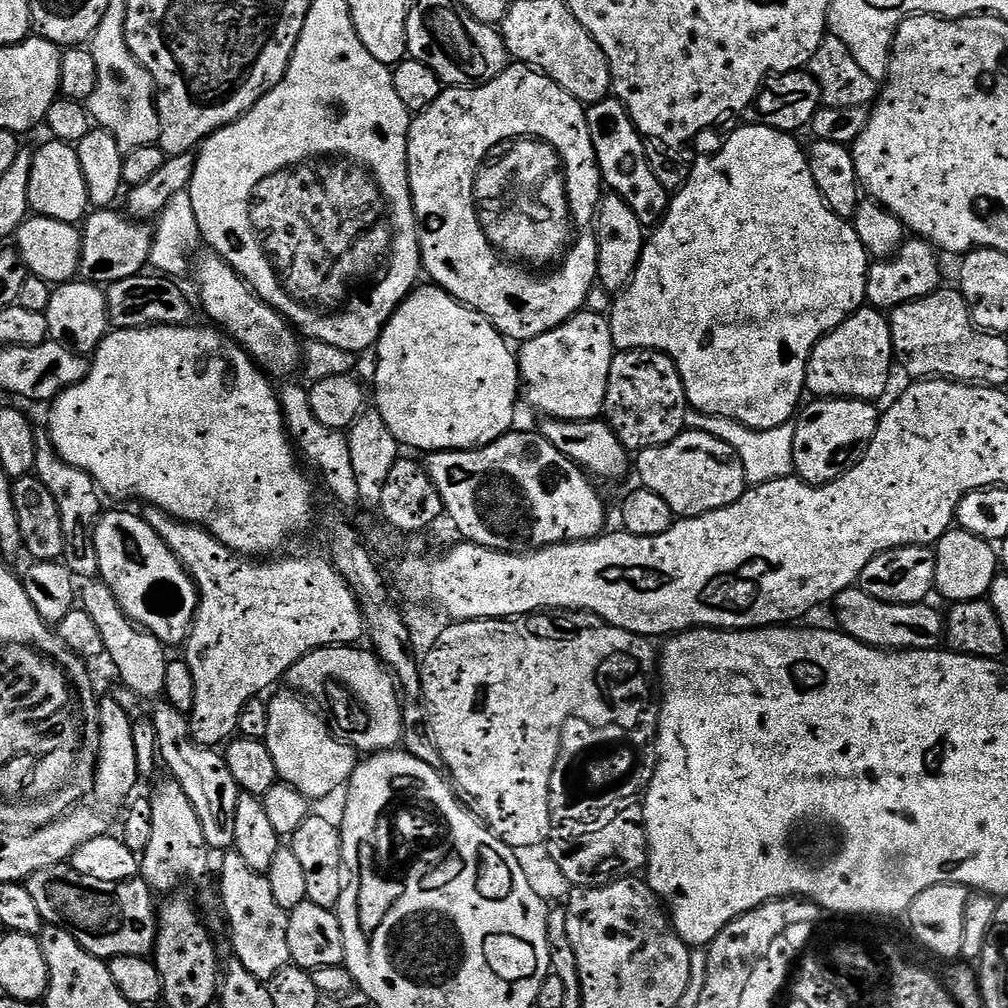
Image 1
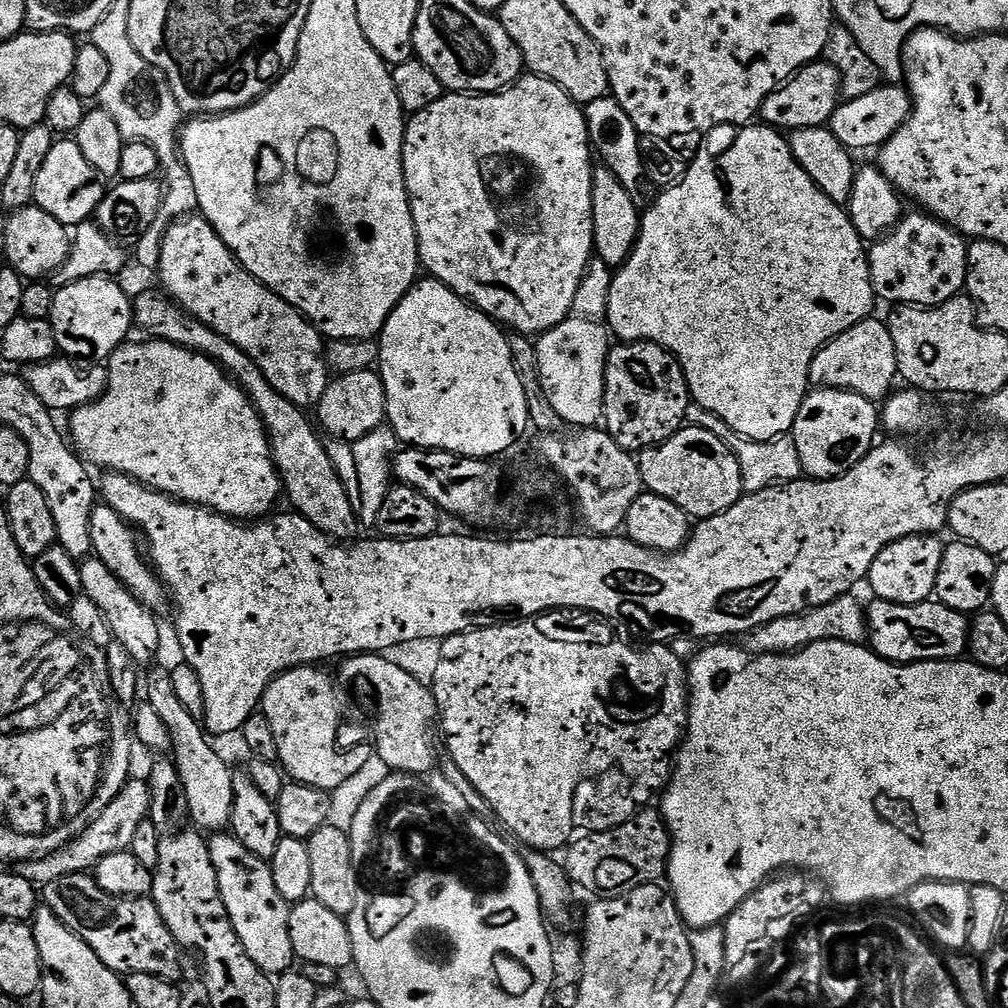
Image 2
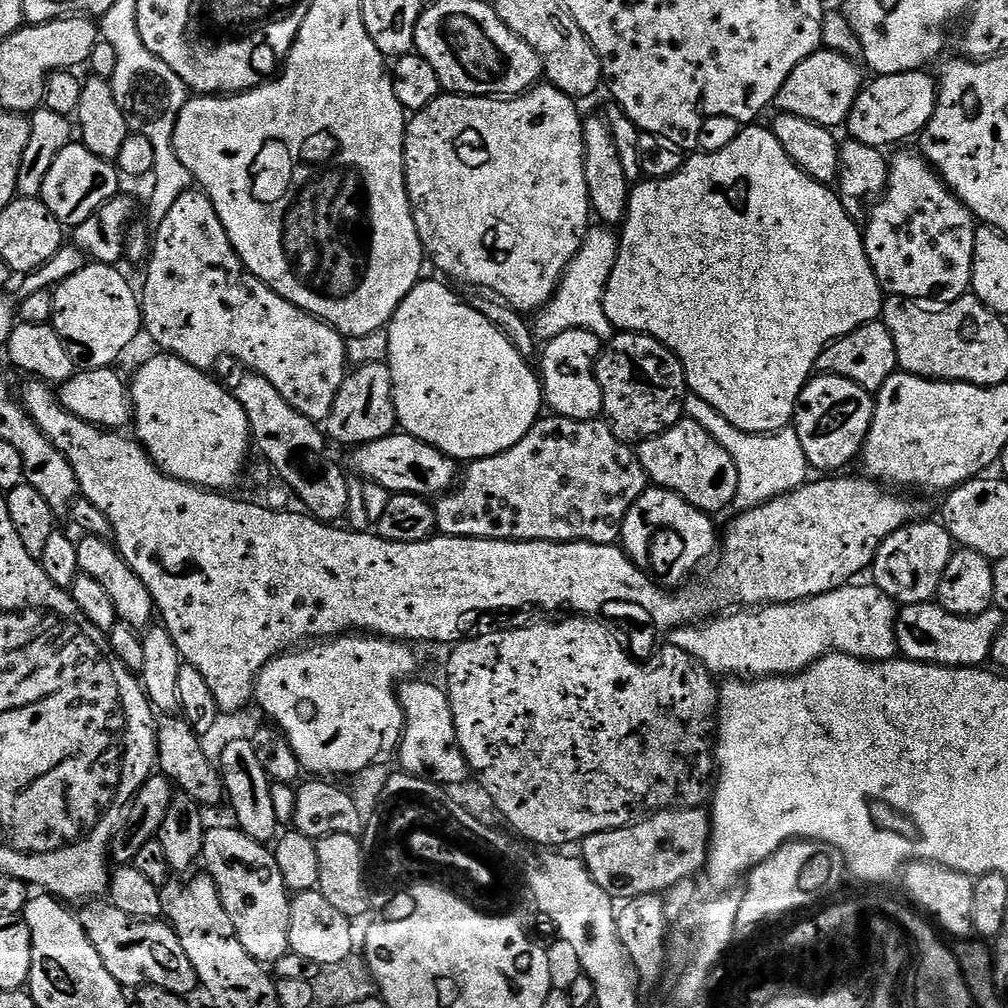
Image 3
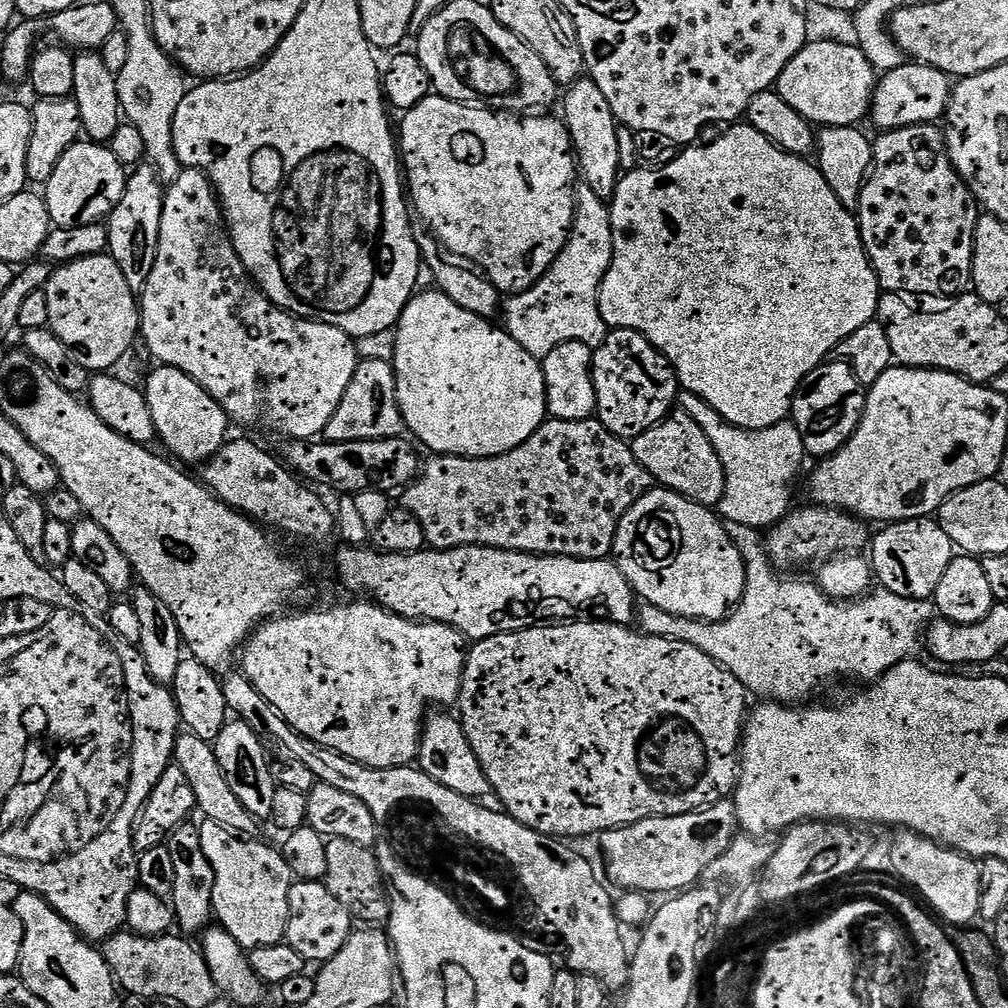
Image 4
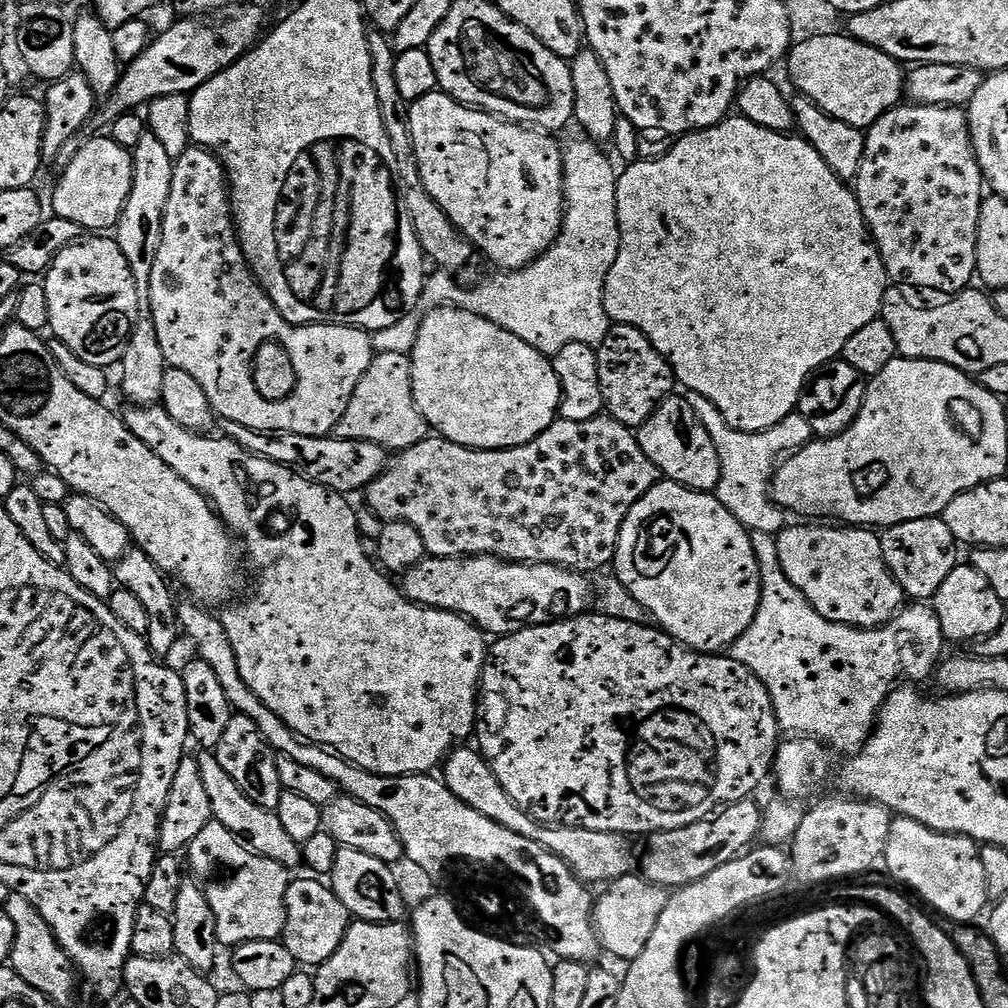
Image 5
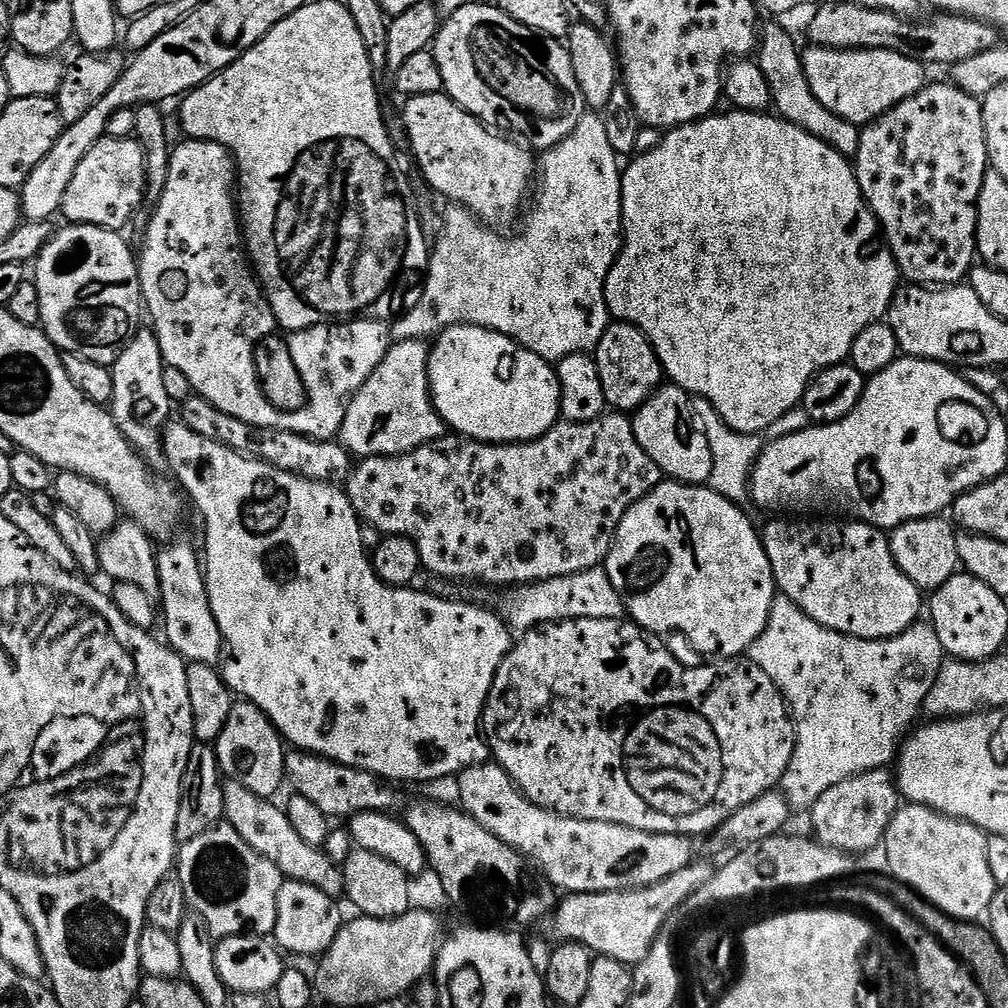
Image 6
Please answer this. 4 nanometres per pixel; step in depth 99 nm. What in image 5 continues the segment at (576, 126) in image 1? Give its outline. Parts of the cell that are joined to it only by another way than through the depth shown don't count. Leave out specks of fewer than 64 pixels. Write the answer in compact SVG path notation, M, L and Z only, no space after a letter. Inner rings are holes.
M439 90L411 101L408 125L426 194L438 202L446 218L471 242L473 249L497 264L497 269L517 272L533 264L558 238L564 224L564 153L551 135L459 104L453 96Z

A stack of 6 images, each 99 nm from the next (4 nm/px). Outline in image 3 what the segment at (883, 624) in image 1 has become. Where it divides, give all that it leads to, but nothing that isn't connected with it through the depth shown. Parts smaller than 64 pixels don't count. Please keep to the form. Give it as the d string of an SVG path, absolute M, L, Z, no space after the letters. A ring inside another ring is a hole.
M939 603L905 604L896 613L896 646L905 660L946 668L979 668L989 663L994 638L1006 627L1005 613L993 606L977 616L955 616Z

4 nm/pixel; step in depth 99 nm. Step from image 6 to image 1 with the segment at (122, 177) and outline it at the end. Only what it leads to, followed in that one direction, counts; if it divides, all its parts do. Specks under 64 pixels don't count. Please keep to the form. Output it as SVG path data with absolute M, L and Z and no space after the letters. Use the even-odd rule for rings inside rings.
M55 138L49 141L49 144L44 144L32 152L29 209L38 216L79 225L85 219L90 205L86 178L82 178L82 166L78 162L78 154L73 145L64 144Z

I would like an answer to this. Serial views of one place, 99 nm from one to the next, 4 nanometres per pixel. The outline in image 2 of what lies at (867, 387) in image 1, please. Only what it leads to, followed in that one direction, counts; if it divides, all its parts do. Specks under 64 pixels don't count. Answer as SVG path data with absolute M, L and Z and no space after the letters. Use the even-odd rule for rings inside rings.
M876 319L858 322L818 350L808 375L816 388L840 388L843 392L853 392L873 402L883 401L893 391L892 383L898 380L894 338L890 338L887 323Z

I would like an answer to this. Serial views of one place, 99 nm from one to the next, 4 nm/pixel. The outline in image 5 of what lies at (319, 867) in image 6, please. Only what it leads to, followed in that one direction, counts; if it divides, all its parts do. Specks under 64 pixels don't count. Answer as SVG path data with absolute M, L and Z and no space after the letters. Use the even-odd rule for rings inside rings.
M208 750L201 751L197 755L197 760L199 772L206 784L206 795L210 798L213 821L226 826L226 830L230 830L235 836L239 836L257 856L270 858L281 864L283 868L295 869L295 864L299 865L302 860L301 845L296 844L294 838L290 838L290 834L286 834L282 822L278 822L275 811L250 802L250 798L246 798L246 794L242 794L242 790L238 790L238 784L222 768L215 753Z

